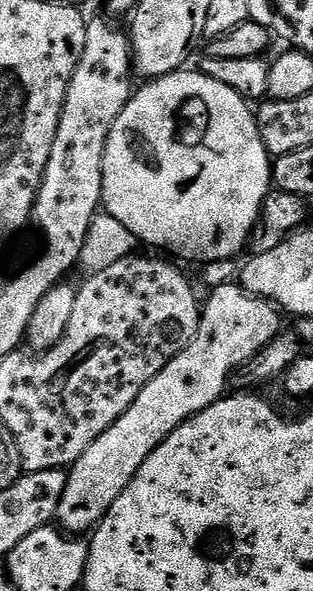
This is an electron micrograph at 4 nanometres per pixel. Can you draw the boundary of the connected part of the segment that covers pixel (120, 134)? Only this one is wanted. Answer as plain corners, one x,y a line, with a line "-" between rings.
182,69
164,75
162,79
154,79
146,82
145,87
138,86
130,95
123,113
111,125
111,133
107,137
107,149
103,153
103,189
101,201
104,210
115,221
127,225
131,233
142,244
150,243
161,251
170,251
178,260
186,259
189,263
221,263
224,259
233,259
242,250
249,246
249,240
253,238
261,218
261,210
265,204
265,198
271,194
271,180
273,169
271,156
263,145
263,137
259,137
259,125
254,108
250,106
238,91
223,85
223,81
215,81
211,77
201,74
200,70

